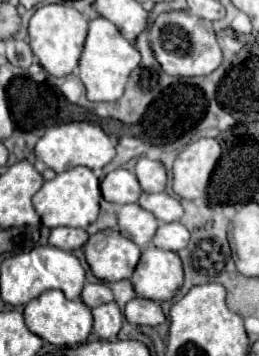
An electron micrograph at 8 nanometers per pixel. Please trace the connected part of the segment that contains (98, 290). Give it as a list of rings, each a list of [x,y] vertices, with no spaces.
[[[86,283],[82,289],[82,301],[94,309],[96,305],[110,303],[112,301],[112,291],[104,283]]]

